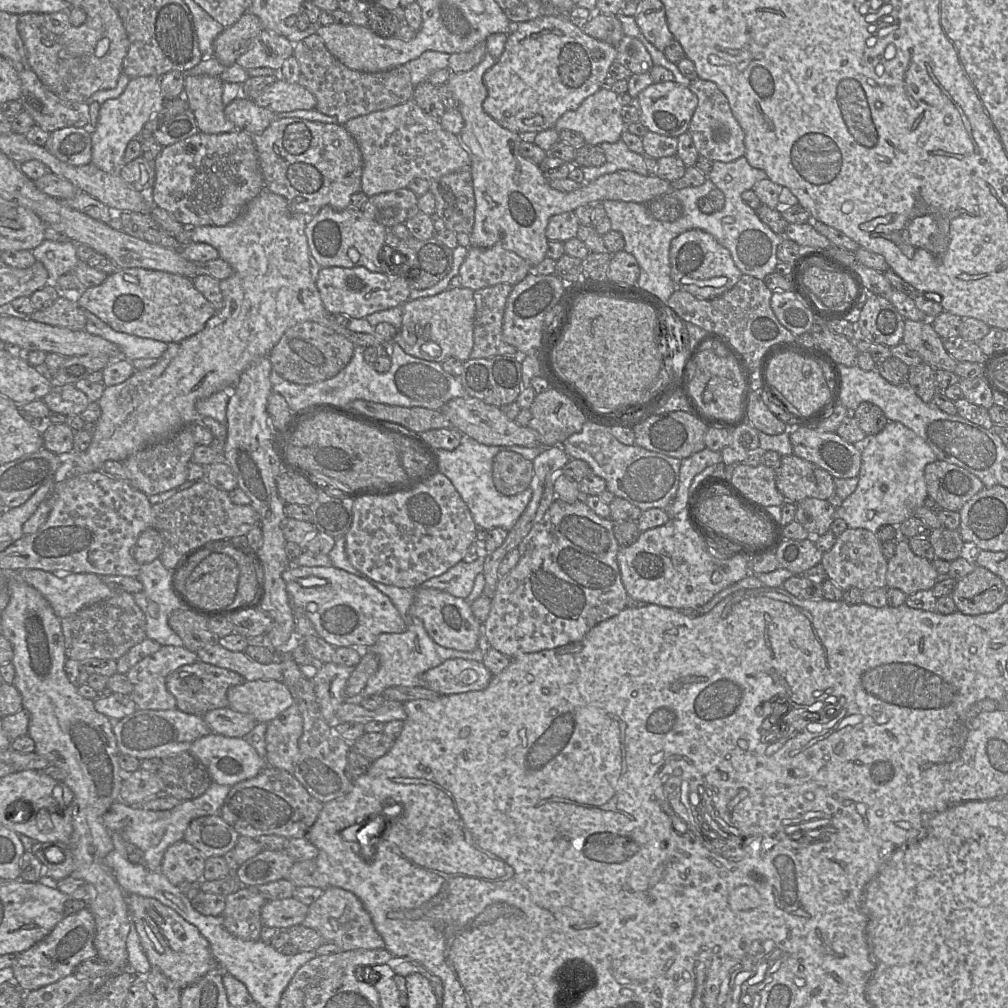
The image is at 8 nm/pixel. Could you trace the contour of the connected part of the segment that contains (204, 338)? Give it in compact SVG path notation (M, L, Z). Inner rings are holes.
M263 188L262 191L254 198L252 199L249 204L246 206L246 208L244 209L244 211L242 212L242 214L235 220L233 221L232 223L228 224L228 225L225 225L225 226L211 226L211 225L208 225L208 226L197 226L197 227L194 227L190 232L189 232L189 241L190 242L197 242L197 243L207 243L211 246L213 246L215 249L217 249L217 251L219 252L219 257L222 258L223 260L225 260L226 262L228 262L232 269L233 269L233 274L226 278L226 279L223 279L223 280L220 280L220 289L221 289L221 292L222 292L222 296L223 296L223 308L220 310L220 311L217 311L206 323L205 327L198 333L188 337L188 338L185 338L181 341L178 341L178 342L172 342L172 343L169 343L168 344L168 348L167 350L164 352L164 354L157 360L157 362L146 368L146 369L143 369L143 370L136 370L127 380L125 380L124 382L120 383L120 384L117 384L117 385L113 385L113 386L108 386L108 387L105 387L104 389L104 392L101 396L101 398L99 399L99 401L97 402L99 405L100 405L100 408L101 408L101 416L99 417L98 421L96 422L96 429L95 429L95 432L94 434L92 435L92 441L91 441L91 444L90 446L88 447L88 449L84 452L75 452L75 451L72 451L71 453L69 453L67 456L66 456L66 459L62 459L61 458L61 465L59 467L59 469L57 470L56 474L54 475L54 479L55 479L55 483L59 480L62 480L64 478L67 478L68 476L75 476L75 475L80 475L80 474L84 474L84 473L88 473L88 472L93 472L93 471L99 471L102 467L102 465L108 461L108 460L113 460L113 461L120 461L120 462L123 462L126 458L128 458L130 455L136 453L137 451L139 450L142 450L143 448L151 445L151 444L154 444L158 441L161 441L163 439L166 439L170 436L172 436L174 433L176 433L178 430L180 430L181 428L187 426L187 425L192 425L194 423L196 423L197 421L199 421L199 414L196 410L196 403L201 400L201 399L205 399L209 396L211 396L212 394L218 392L218 391L221 391L221 390L224 390L224 391L229 391L231 392L231 389L234 388L237 383L239 382L240 380L240 377L242 375L242 373L255 361L257 360L258 358L261 358L261 357L265 357L265 356L269 356L270 354L270 351L272 350L272 348L278 343L278 341L280 340L280 338L282 337L282 335L285 333L285 331L296 325L297 323L300 323L300 322L304 322L304 321L313 321L313 322L316 322L316 323L319 323L329 329L332 329L333 331L345 336L347 339L349 339L351 342L353 342L353 344L355 346L363 346L363 347L367 347L367 346L378 346L379 344L383 343L384 341L391 341L391 340L385 340L385 338L377 333L359 333L359 332L354 332L350 329L348 329L346 326L343 326L343 325L340 325L338 324L334 319L333 319L333 315L332 313L328 312L324 305L323 305L323 302L321 300L321 297L320 297L320 294L319 294L319 291L317 289L317 286L316 286L316 281L313 279L312 277L312 274L311 274L311 263L310 263L310 251L309 251L309 247L308 247L308 242L307 242L307 237L306 237L306 233L305 233L305 228L306 228L306 224L308 222L308 216L302 214L302 213L295 213L295 212L292 212L289 208L289 205L288 205L288 202L287 200L283 197L283 196L280 196L278 194L275 194L271 191L269 191L267 188Z

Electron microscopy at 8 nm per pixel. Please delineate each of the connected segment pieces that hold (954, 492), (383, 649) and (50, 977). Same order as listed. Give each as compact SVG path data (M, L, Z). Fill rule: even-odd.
M942 460L926 465L925 481L928 496L943 509L959 511L975 494L985 488L969 471Z
M340 536L335 539L336 539L335 545L329 553L329 557L331 559L332 566L342 569L342 570L345 570L346 572L349 572L355 576L358 576L361 579L364 579L365 581L370 583L372 586L377 588L379 591L381 591L383 594L388 596L390 598L390 600L392 601L392 603L394 604L394 606L399 611L399 613L407 627L406 631L403 633L382 633L382 634L380 634L377 638L376 643L369 648L372 652L376 653L377 656L379 657L379 667L378 667L377 671L369 678L366 686L363 688L363 690L361 691L360 695L358 696L358 698L356 700L358 700L360 697L366 697L371 694L379 694L380 695L389 687L423 686L422 675L426 671L439 666L440 664L442 664L444 661L446 661L448 659L462 658L462 659L466 659L466 660L475 660L475 661L482 662L484 653L487 650L487 647L485 646L485 644L481 643L478 645L477 648L475 648L472 651L468 651L468 652L445 648L445 647L438 645L429 636L422 621L412 613L412 604L413 604L413 600L414 600L414 596L415 596L415 592L416 592L417 588L400 588L400 587L396 587L396 586L386 585L386 584L383 584L383 583L380 583L380 582L377 582L377 581L371 579L370 577L368 577L361 571L357 570L349 561L349 558L346 553L346 537Z
M87 906L65 916L43 940L18 954L12 968L20 988L23 991L37 990L74 973L80 963L97 955L94 947L95 933L95 920Z

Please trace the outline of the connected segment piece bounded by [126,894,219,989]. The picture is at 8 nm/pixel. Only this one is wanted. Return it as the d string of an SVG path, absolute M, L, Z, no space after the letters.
M137 894L126 895L126 902L151 967L160 970L179 988L195 983L209 971L219 967L208 940L172 908L154 898Z

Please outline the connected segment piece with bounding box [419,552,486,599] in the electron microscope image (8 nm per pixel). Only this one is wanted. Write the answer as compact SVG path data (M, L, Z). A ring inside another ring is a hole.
M482 552L482 555L473 562L466 563L461 560L445 573L426 580L419 587L438 589L455 597L467 599L476 576L483 572L485 556L486 554Z

